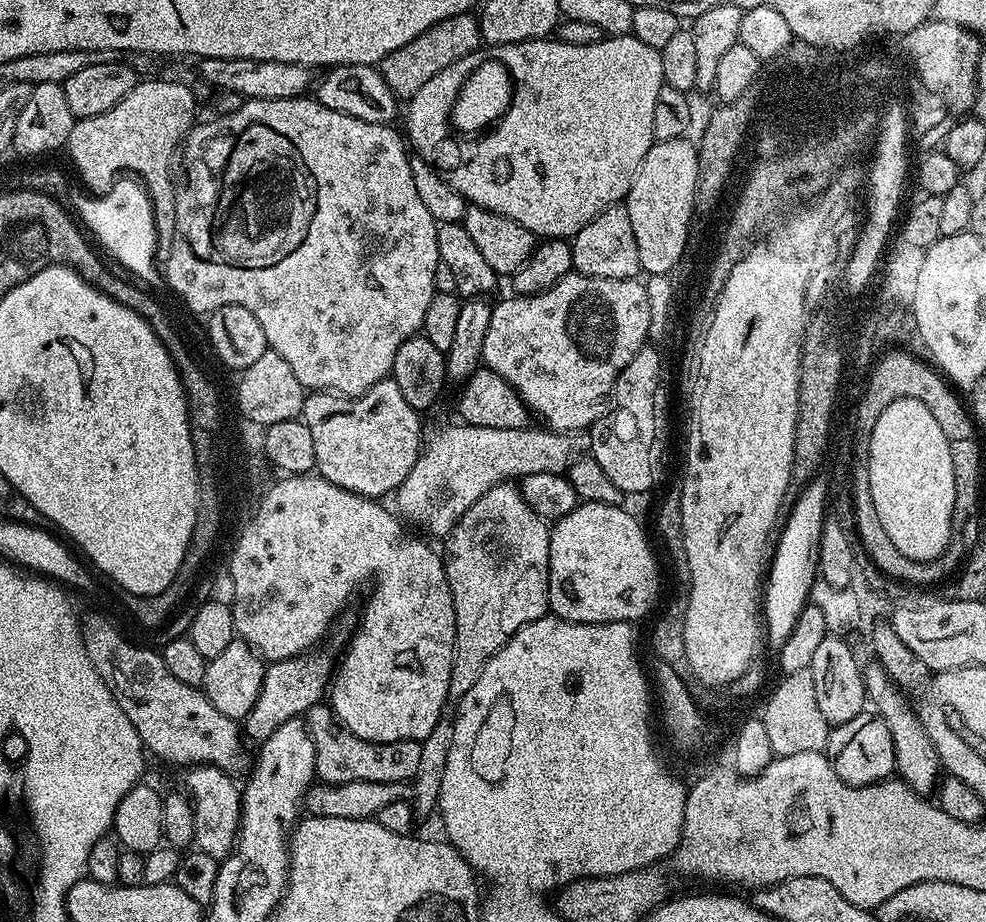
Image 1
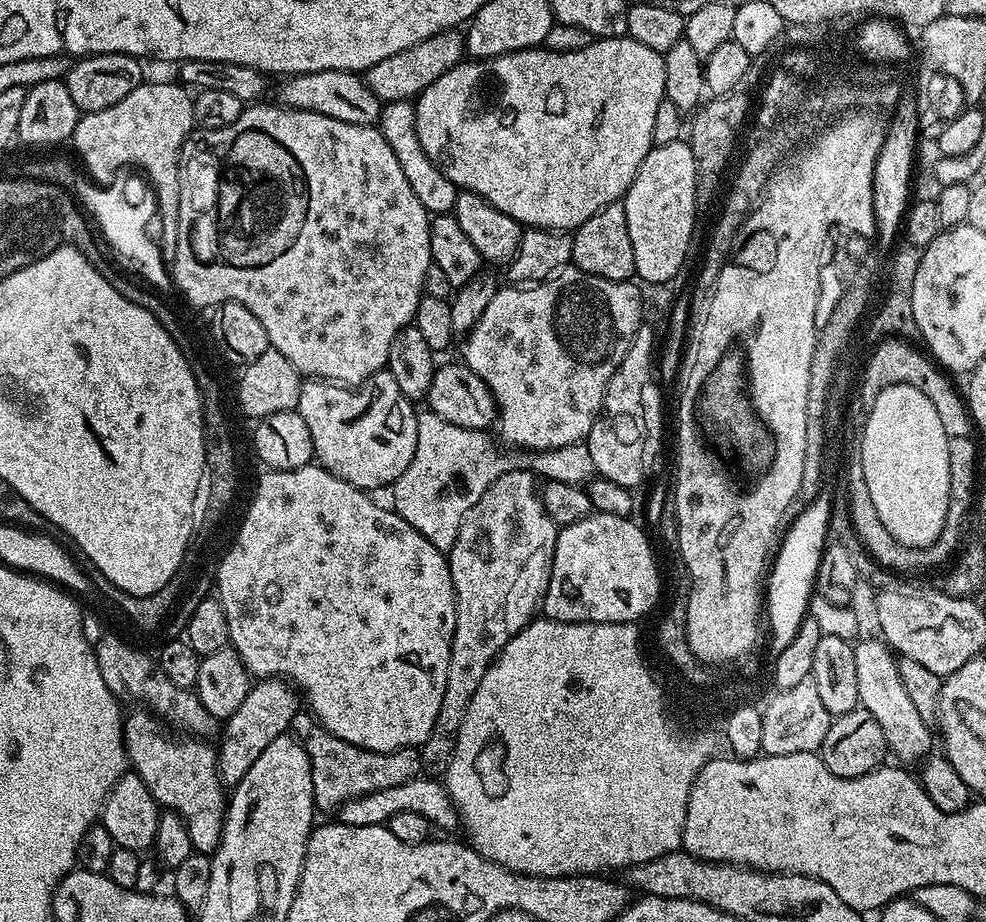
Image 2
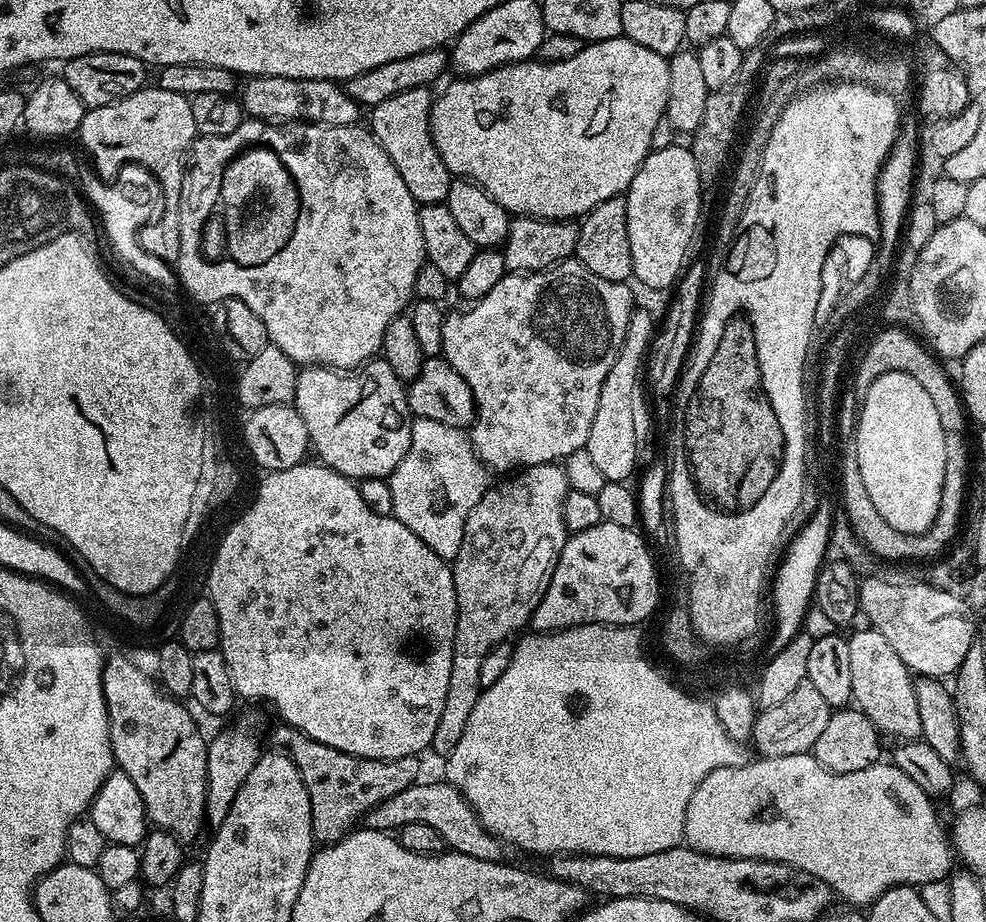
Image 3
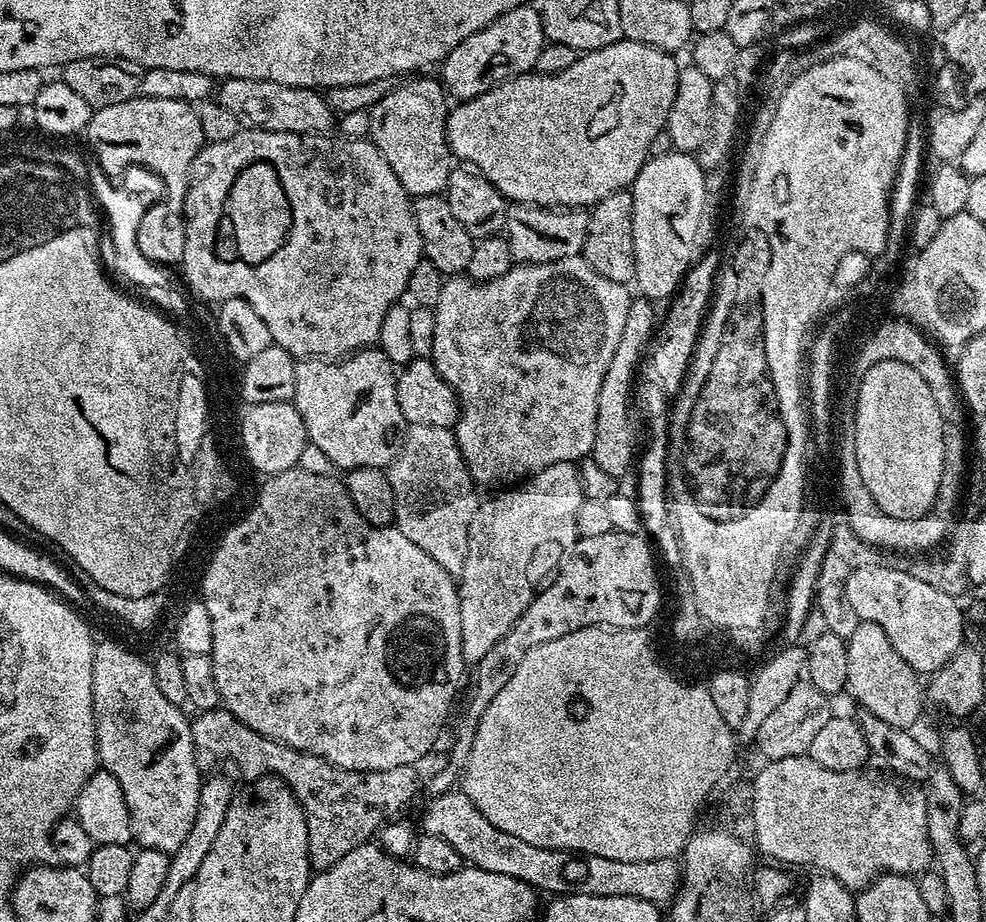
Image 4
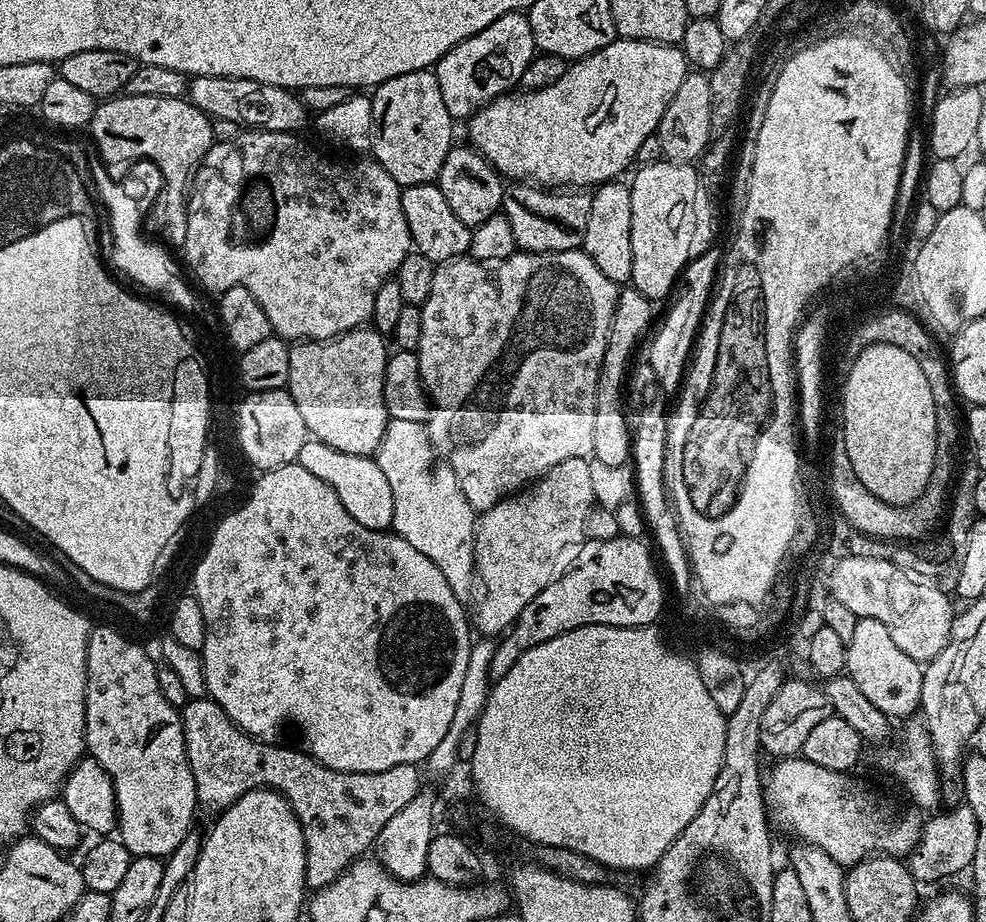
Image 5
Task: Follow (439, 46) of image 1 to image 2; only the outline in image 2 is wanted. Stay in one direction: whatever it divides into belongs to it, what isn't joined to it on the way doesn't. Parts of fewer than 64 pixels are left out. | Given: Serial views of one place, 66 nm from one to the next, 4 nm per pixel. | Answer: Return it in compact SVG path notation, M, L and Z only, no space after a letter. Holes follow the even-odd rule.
M449 30L418 42L418 46L410 46L410 50L398 50L398 54L390 54L390 58L382 58L382 62L374 62L374 66L370 66L362 75L370 90L374 90L374 94L384 104L403 100L412 102L422 90L426 90L426 86L430 86L430 82L442 78L446 70L458 66L465 56L464 32Z

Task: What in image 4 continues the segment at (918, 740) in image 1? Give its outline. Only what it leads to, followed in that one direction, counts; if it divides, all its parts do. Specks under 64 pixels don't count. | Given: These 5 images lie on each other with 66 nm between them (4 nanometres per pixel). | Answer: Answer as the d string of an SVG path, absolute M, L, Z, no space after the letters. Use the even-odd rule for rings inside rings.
M861 622L846 643L850 662L847 691L852 692L853 698L861 704L859 707L882 718L884 724L911 729L911 724L920 716L921 677L904 661L902 654L894 650L890 638L886 638L886 630Z

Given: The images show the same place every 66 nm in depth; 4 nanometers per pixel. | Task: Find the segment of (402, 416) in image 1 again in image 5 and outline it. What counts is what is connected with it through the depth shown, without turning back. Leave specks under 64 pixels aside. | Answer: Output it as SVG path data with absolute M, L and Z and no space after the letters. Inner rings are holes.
M361 326L324 343L296 342L289 347L290 378L286 390L294 398L294 406L298 406L302 422L306 422L309 437L326 442L326 446L346 454L372 456L379 448L390 419L384 401L384 375L390 348L384 345L384 340L385 337L375 327Z

